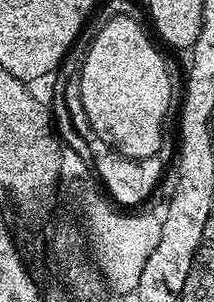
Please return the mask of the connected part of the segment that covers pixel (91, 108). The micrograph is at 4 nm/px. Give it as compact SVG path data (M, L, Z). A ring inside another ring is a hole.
M121 16L111 18L96 29L97 37L90 42L85 61L79 64L83 105L91 126L116 153L133 160L156 156L162 151L161 135L165 132L165 119L169 116L169 103L173 100L169 82L171 72L162 68L166 57L161 55L162 49L156 43L153 45L149 41L150 33L145 33L141 26L141 20Z

